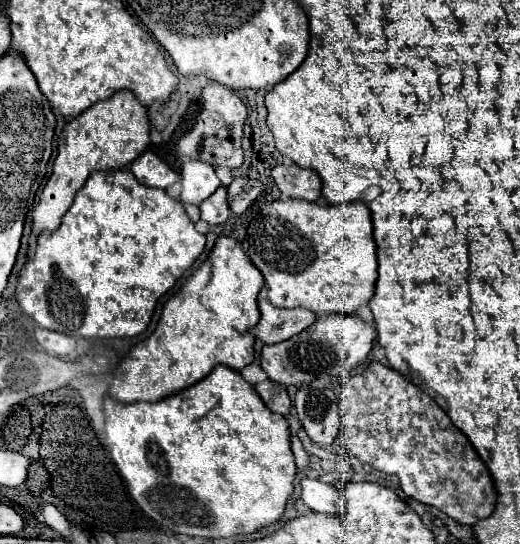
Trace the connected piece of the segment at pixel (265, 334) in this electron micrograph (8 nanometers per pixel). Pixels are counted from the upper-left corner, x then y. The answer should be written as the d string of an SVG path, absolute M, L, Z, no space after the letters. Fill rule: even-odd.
M263 287L257 297L261 319L251 329L251 333L261 339L265 345L269 343L281 343L285 339L291 339L293 335L305 331L309 325L315 323L317 315L309 309L281 309L269 303L267 289Z

